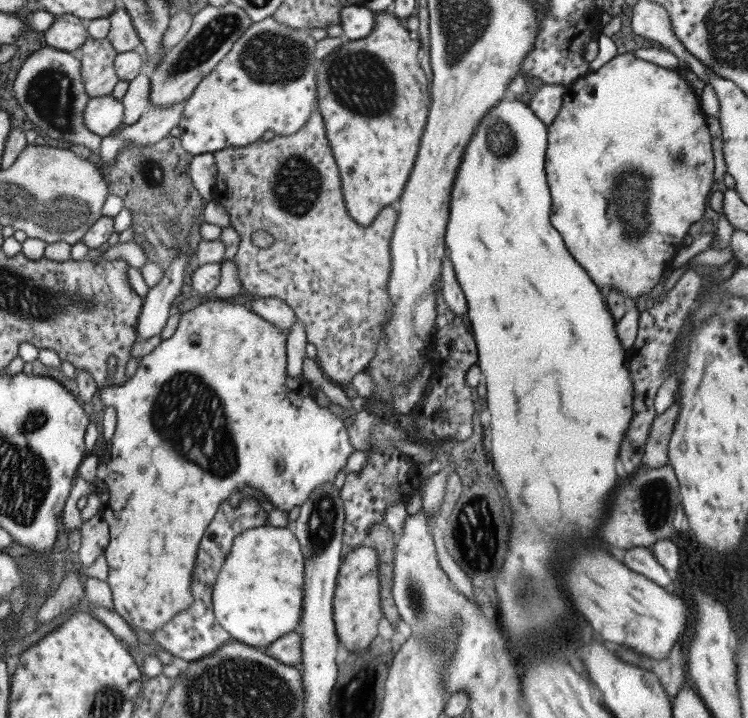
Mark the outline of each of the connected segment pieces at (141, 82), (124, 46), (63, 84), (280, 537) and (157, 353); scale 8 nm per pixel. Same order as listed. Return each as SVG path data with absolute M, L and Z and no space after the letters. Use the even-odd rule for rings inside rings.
M147 71L140 72L130 82L122 99L124 125L136 124L143 111L152 105L150 102L150 78Z
M121 5L108 16L108 20L111 25L107 37L118 53L133 51L141 43L130 15Z
M43 45L22 64L14 80L13 89L27 117L50 138L62 143L84 144L90 151L99 151L103 138L84 126L83 112L90 96L84 90L80 59L75 52Z
M264 525L241 532L235 536L212 589L212 609L216 622L228 632L232 640L251 647L266 647L280 636L297 631L304 612L304 571L303 552L291 528Z
M220 299L217 301L204 300L193 309L182 313L178 326L173 332L173 335L169 336L166 340L163 340L153 350L153 352L149 352L146 356L141 358L135 374L130 379L126 380L123 385L108 384L107 386L102 386L100 388L101 395L99 395L99 399L105 407L112 406L112 408L117 410L117 423L115 433L109 441L106 453L99 458L97 477L93 482L93 485L95 486L96 493L99 494L101 500L101 507L99 510L100 518L103 518L103 521L109 526L109 544L103 552L109 566L109 575L106 581L110 585L113 594L112 604L114 610L116 610L116 613L120 614L120 617L126 621L130 628L143 630L148 632L150 635L154 634L154 632L162 630L162 628L164 628L164 624L168 624L168 620L172 620L174 616L178 616L180 612L188 610L190 606L194 604L194 597L191 595L191 574L197 556L196 550L198 550L198 540L202 540L202 536L204 536L204 530L207 530L208 524L210 524L212 518L215 517L214 514L216 514L218 506L227 500L232 492L237 492L242 488L246 488L246 486L250 486L250 488L256 488L257 492L264 494L265 498L272 502L275 508L283 510L284 512L289 512L292 510L292 508L296 508L296 506L301 506L301 504L304 504L304 502L308 500L310 493L317 486L320 486L329 480L334 480L336 478L336 474L338 474L338 472L343 470L343 467L346 466L346 462L348 462L350 454L352 454L352 452L355 450L352 442L350 441L347 426L343 424L342 419L339 419L332 411L330 411L330 409L328 410L328 407L322 408L322 406L318 405L318 403L316 404L316 402L314 402L314 398L312 398L314 394L310 394L310 392L306 394L306 396L308 396L308 402L310 402L310 408L308 408L308 404L304 406L300 400L300 384L302 384L302 382L300 382L298 378L292 378L291 376L288 376L287 373L287 334L282 332L277 326L275 326L275 324L270 324L261 316L258 316L258 314L251 309L248 309L245 305L234 305L231 303L226 303L225 300Z

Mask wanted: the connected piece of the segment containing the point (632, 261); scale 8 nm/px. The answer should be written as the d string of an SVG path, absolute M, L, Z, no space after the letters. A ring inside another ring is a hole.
M627 52L626 54L614 54L614 57L610 62L607 62L596 72L588 72L586 75L582 75L580 78L577 78L572 84L564 86L564 98L563 103L561 104L558 116L554 120L554 123L547 128L547 152L545 155L546 165L545 171L547 174L548 189L550 190L550 195L552 198L552 214L550 217L551 225L561 234L564 244L569 252L572 254L572 257L586 270L588 276L591 276L591 279L599 286L600 290L608 290L608 288L615 288L624 293L624 296L628 298L628 301L632 299L637 299L642 294L648 294L654 286L663 282L663 277L661 274L664 274L664 271L671 266L675 255L677 254L680 247L683 245L683 240L688 235L688 230L692 224L701 220L704 211L706 210L706 200L710 196L710 190L712 185L715 183L714 180L714 157L712 149L712 138L710 136L709 127L707 124L706 113L702 109L701 101L698 100L696 93L688 86L688 83L683 79L683 76L680 76L680 73L677 69L668 69L662 68L657 64L652 64L651 62L646 62L641 58L636 58L636 55L633 52Z

